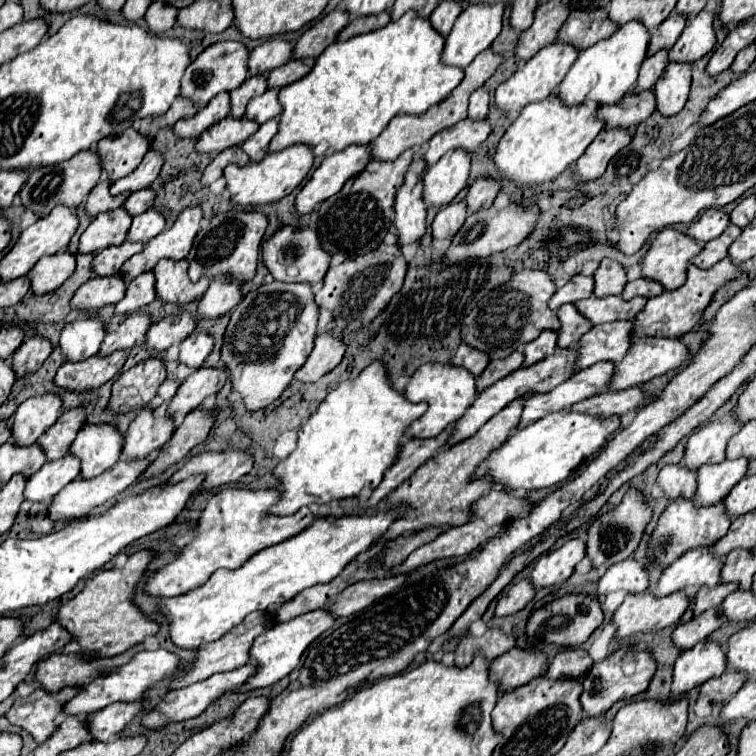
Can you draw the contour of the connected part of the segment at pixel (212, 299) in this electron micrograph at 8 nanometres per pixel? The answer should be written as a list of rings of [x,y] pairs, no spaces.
[[[226,276],[214,278],[198,304],[198,318],[216,320],[228,314],[240,302],[240,298],[240,284],[234,284],[234,280],[226,280]]]

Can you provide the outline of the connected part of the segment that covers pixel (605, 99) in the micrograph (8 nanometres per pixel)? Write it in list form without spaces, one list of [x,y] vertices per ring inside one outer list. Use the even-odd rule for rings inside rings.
[[[628,22],[620,26],[610,38],[582,50],[558,86],[558,98],[562,100],[562,104],[574,106],[590,100],[600,106],[616,104],[636,84],[636,76],[644,60],[648,42],[648,30],[640,22]]]

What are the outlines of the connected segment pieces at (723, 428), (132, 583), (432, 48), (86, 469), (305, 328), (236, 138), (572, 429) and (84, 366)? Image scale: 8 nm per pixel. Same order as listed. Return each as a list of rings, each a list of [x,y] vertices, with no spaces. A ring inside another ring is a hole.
[[[726,416],[690,434],[690,440],[684,452],[684,466],[690,468],[692,472],[698,472],[698,468],[704,464],[722,462],[726,442],[730,440],[730,436],[734,436],[734,432],[738,432],[738,426],[740,424],[734,422],[732,416]]]
[[[140,550],[128,558],[128,562],[122,568],[112,568],[112,570],[102,570],[94,578],[86,582],[86,588],[70,602],[66,602],[56,620],[66,626],[68,632],[74,634],[74,638],[80,642],[82,652],[96,652],[96,656],[116,656],[126,652],[128,648],[140,644],[146,636],[154,636],[160,626],[152,622],[136,604],[134,604],[134,594],[136,586],[146,574],[148,564],[156,558],[158,554],[154,550]]]
[[[406,12],[400,20],[388,26],[356,36],[346,42],[330,44],[318,58],[314,68],[302,80],[288,84],[280,90],[278,100],[282,106],[278,134],[272,138],[268,152],[280,152],[294,144],[306,144],[310,148],[320,142],[328,142],[334,152],[348,148],[350,144],[366,146],[374,142],[380,132],[396,114],[420,116],[430,106],[440,104],[464,78],[464,70],[450,68],[440,62],[440,52],[444,46],[444,36],[440,36],[428,20],[418,18],[414,12]]]
[[[84,426],[70,446],[70,454],[82,462],[80,478],[96,478],[112,468],[122,450],[122,436],[114,426]]]
[[[270,282],[262,284],[258,290],[246,294],[246,298],[232,310],[230,324],[224,332],[224,344],[220,350],[220,360],[224,370],[228,370],[232,380],[232,390],[242,394],[242,402],[248,412],[262,410],[272,404],[288,386],[294,372],[306,362],[314,348],[318,322],[318,308],[314,308],[314,292],[310,284],[286,284],[286,282]]]
[[[224,118],[212,128],[208,128],[198,140],[196,140],[196,152],[198,154],[220,154],[226,148],[242,144],[248,136],[252,136],[258,130],[258,124],[240,118]]]
[[[554,412],[536,422],[528,428],[516,430],[502,448],[490,454],[484,464],[480,464],[480,472],[490,474],[498,484],[504,484],[512,490],[534,490],[534,488],[548,488],[552,484],[564,482],[572,470],[576,470],[584,460],[590,460],[598,454],[608,438],[620,430],[622,418],[612,416],[590,416],[582,412]]]
[[[114,352],[106,358],[96,354],[78,364],[62,364],[58,368],[54,384],[70,392],[88,392],[100,388],[120,372],[124,360],[124,352]]]

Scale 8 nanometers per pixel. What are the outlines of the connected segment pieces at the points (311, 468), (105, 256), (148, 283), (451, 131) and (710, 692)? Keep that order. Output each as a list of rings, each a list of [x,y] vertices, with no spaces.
[[[374,360],[356,378],[338,384],[338,388],[334,388],[320,402],[318,410],[308,418],[308,422],[302,426],[302,430],[298,430],[296,450],[286,460],[282,460],[274,470],[274,476],[278,476],[278,480],[282,484],[282,498],[270,512],[280,514],[280,516],[288,516],[288,514],[294,514],[298,508],[308,506],[308,504],[324,504],[330,500],[356,496],[356,494],[360,494],[360,490],[364,486],[376,488],[380,484],[384,472],[398,458],[406,430],[426,410],[428,410],[426,402],[412,404],[404,396],[404,392],[398,392],[390,384],[386,364],[382,364],[382,360]]]
[[[124,242],[120,246],[114,246],[114,248],[106,248],[102,252],[98,252],[94,256],[94,262],[92,262],[92,272],[94,276],[114,276],[120,266],[132,258],[136,252],[140,252],[144,248],[144,244],[130,244],[130,242]]]
[[[146,272],[132,280],[126,288],[126,296],[116,304],[116,314],[118,316],[128,316],[144,306],[154,302],[154,274]]]
[[[462,120],[452,128],[446,128],[430,138],[428,148],[424,152],[426,164],[438,162],[446,152],[454,148],[462,148],[466,152],[474,152],[490,134],[490,124],[486,120],[474,122],[474,120]]]
[[[724,672],[722,676],[710,678],[708,682],[704,682],[700,686],[700,696],[708,696],[712,704],[726,702],[726,700],[730,700],[730,696],[734,696],[734,692],[738,692],[738,688],[744,682],[746,680],[742,680],[742,676],[738,676],[738,672]]]

